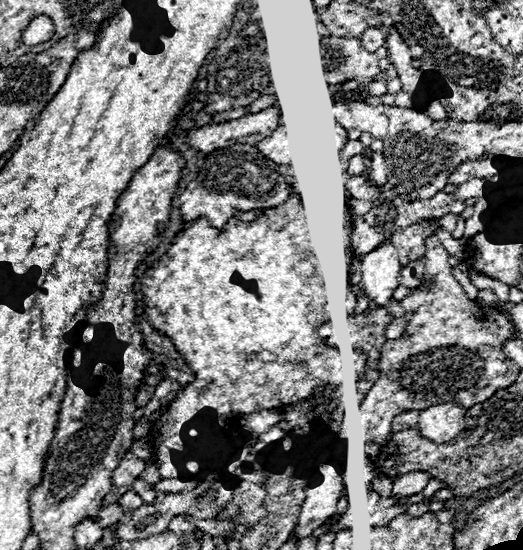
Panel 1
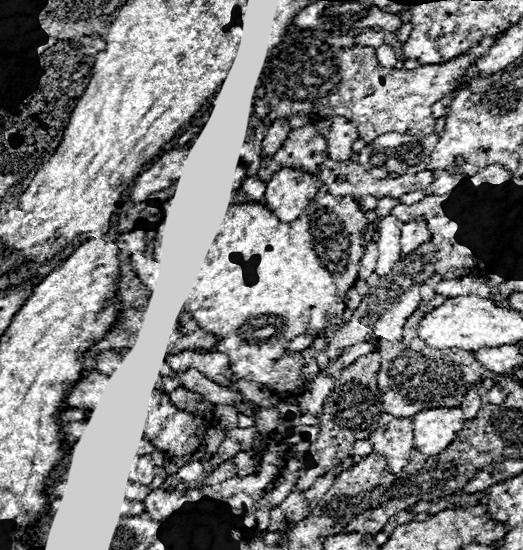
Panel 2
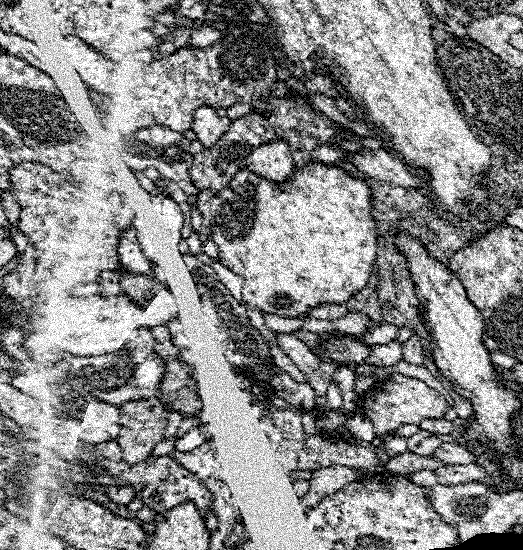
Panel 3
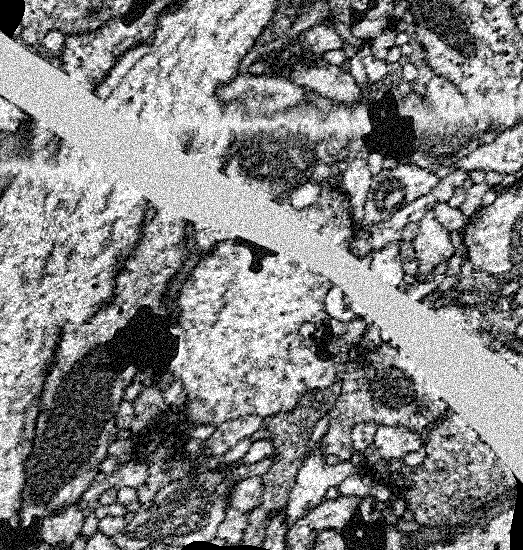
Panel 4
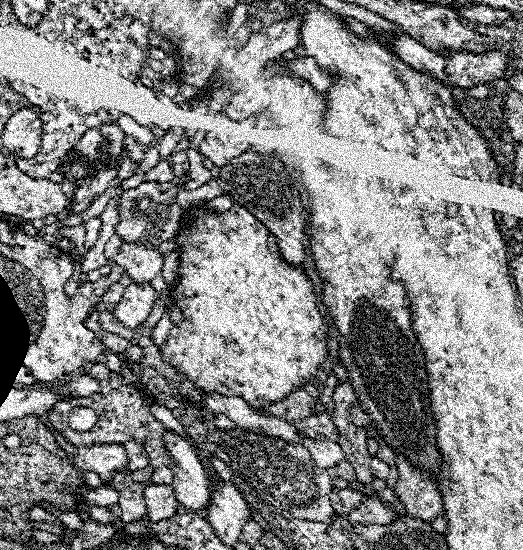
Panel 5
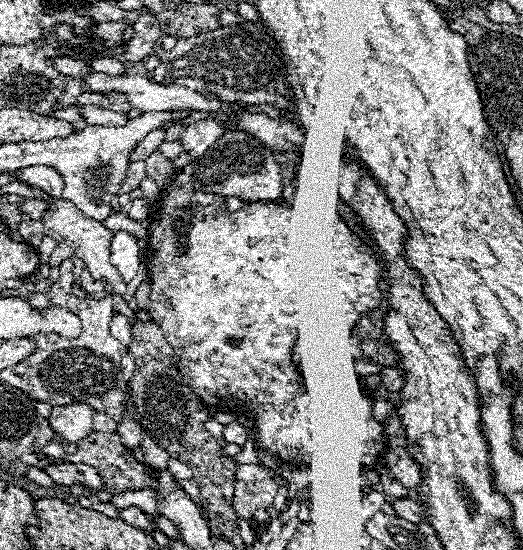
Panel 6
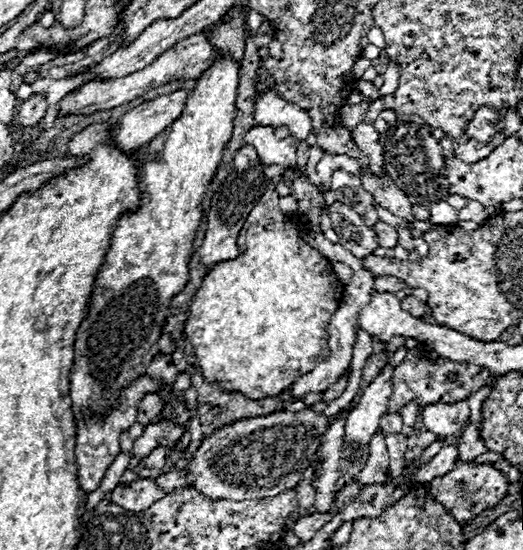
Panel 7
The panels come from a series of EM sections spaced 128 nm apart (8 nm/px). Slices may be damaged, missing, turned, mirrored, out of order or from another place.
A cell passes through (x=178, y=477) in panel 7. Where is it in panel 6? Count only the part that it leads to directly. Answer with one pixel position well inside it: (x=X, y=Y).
(x=410, y=510)

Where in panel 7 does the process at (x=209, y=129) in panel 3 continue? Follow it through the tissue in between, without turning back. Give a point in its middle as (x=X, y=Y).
(x=278, y=146)

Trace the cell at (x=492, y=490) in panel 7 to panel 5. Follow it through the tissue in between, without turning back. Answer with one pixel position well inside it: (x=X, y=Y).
(x=94, y=534)

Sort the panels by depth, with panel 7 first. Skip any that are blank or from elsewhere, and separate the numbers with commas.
7, 5, 4, 1, 6, 2, 3

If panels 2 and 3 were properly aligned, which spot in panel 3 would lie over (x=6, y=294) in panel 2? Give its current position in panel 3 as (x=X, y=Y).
(x=493, y=288)

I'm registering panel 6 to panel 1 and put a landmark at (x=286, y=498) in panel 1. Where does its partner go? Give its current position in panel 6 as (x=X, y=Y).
(x=207, y=499)

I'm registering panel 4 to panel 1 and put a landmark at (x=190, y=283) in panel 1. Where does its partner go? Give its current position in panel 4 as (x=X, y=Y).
(x=209, y=289)

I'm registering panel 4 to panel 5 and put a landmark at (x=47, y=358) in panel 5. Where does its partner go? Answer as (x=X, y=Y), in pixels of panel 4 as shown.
(x=482, y=300)

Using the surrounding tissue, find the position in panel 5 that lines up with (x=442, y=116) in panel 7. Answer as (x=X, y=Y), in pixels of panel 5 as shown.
(x=69, y=131)

